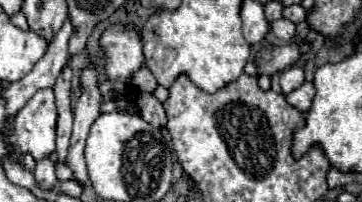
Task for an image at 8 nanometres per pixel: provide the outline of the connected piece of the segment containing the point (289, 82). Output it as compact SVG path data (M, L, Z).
M291 67L291 69L285 69L281 73L281 89L283 89L283 95L291 93L293 89L301 87L305 81L303 77L303 69L301 67Z

